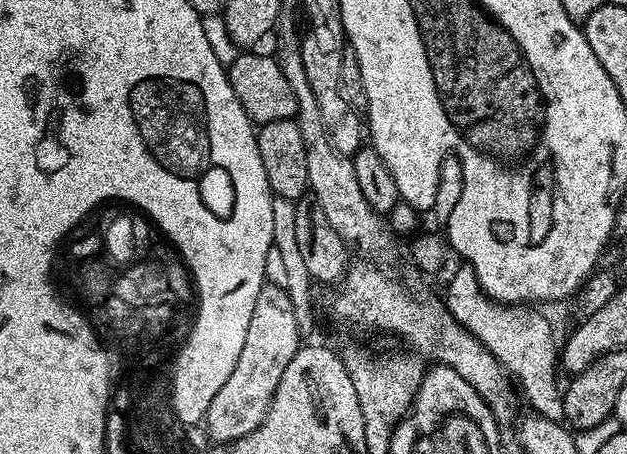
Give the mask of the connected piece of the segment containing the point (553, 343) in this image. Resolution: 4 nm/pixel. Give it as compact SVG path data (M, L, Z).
M468 263L459 267L450 279L446 293L443 293L449 313L495 355L496 361L519 385L521 383L522 396L525 395L536 416L562 422L565 418L563 391L556 383L559 374L559 339L557 341L555 337L552 323L543 314L533 311L532 306L502 305L489 298L482 291L474 269Z

